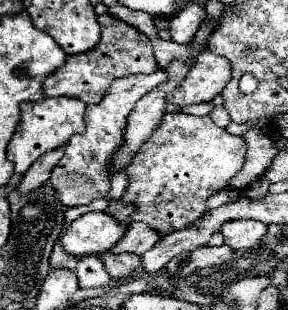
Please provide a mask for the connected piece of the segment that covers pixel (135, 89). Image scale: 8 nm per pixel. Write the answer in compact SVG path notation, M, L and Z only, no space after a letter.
M157 69L151 75L127 75L113 81L111 89L97 105L87 105L85 113L85 133L73 135L69 143L65 145L65 153L59 161L59 165L53 169L49 183L53 183L53 189L57 189L57 199L65 207L77 207L77 205L89 205L95 199L107 199L111 189L111 175L113 175L113 155L123 145L123 135L127 129L127 119L135 107L135 103L149 91L153 91L157 85L165 83L169 79L167 69Z

